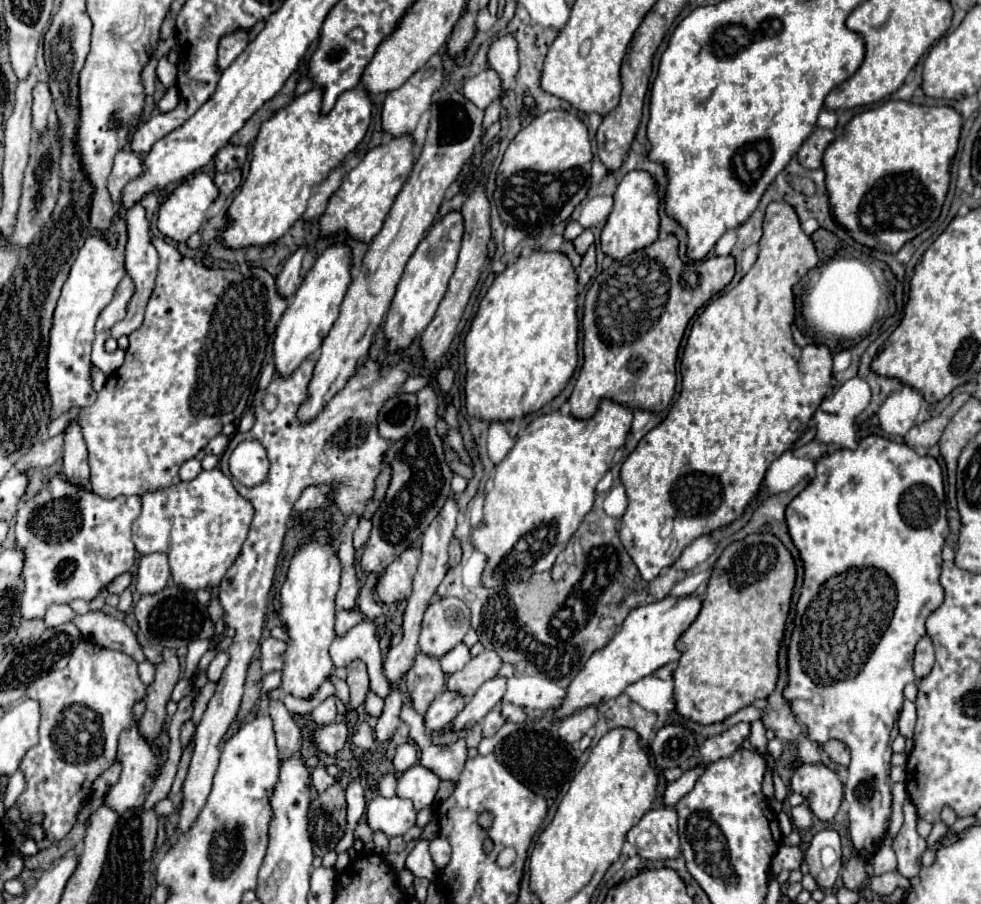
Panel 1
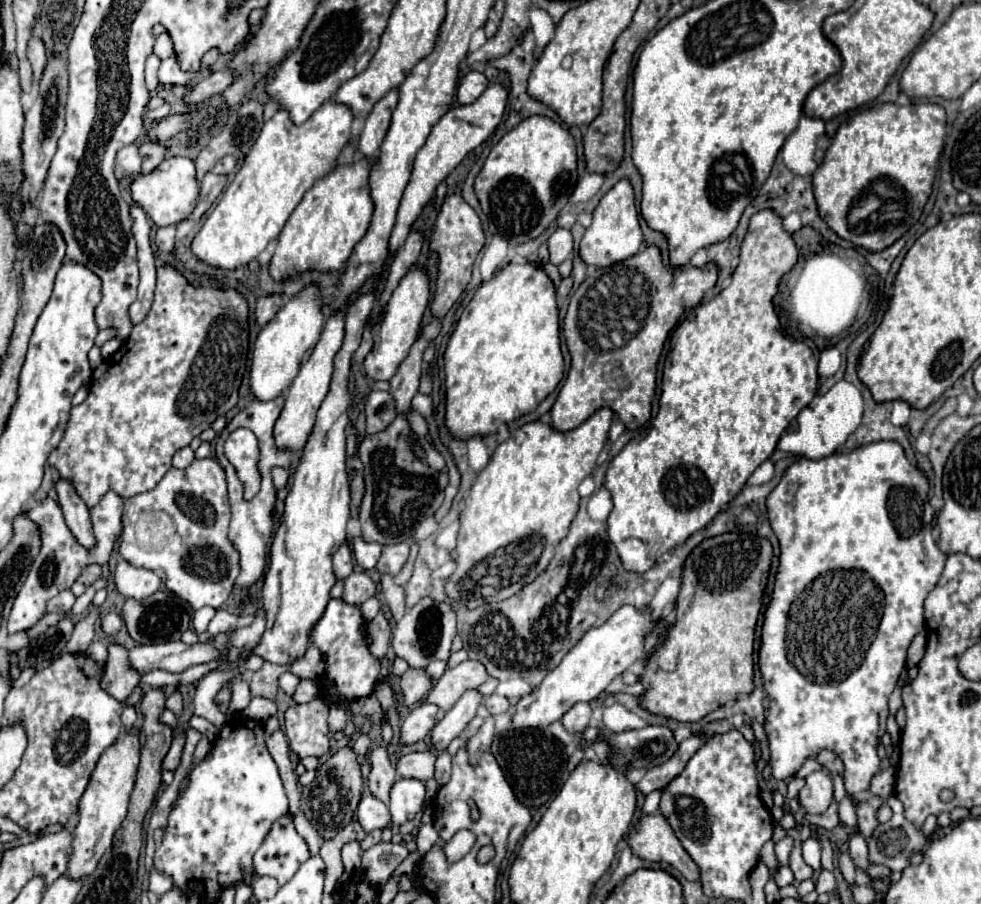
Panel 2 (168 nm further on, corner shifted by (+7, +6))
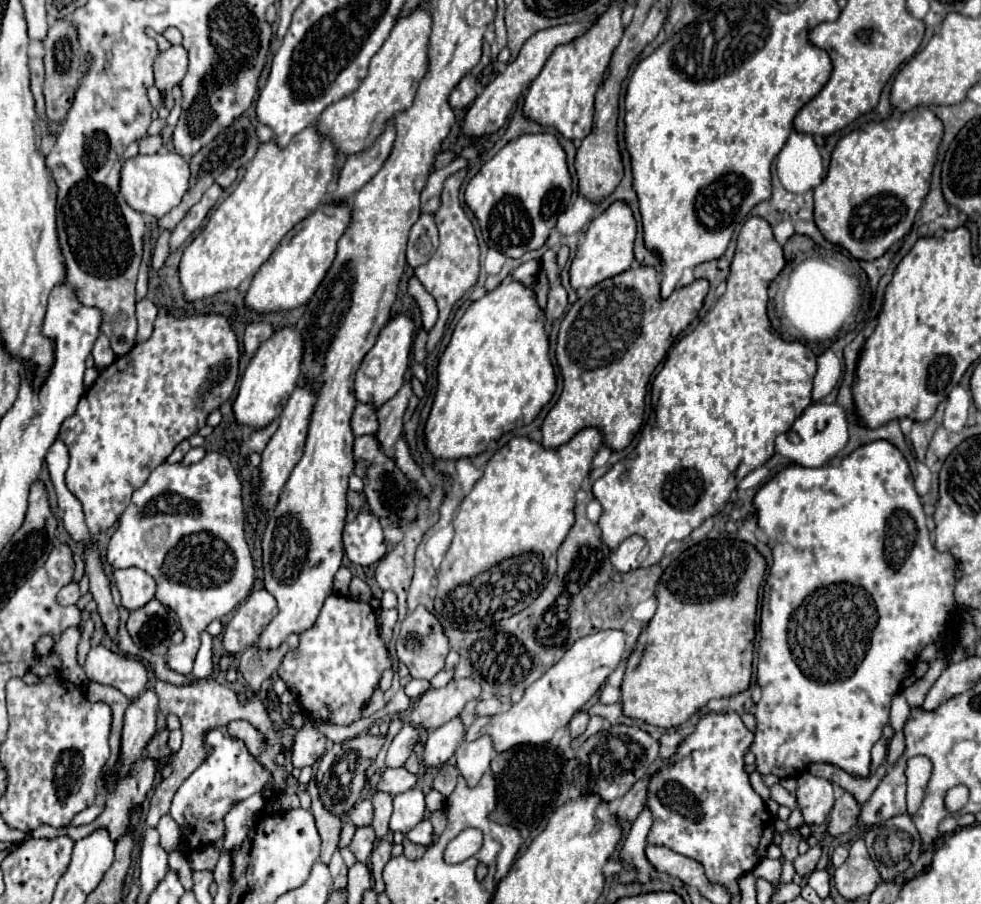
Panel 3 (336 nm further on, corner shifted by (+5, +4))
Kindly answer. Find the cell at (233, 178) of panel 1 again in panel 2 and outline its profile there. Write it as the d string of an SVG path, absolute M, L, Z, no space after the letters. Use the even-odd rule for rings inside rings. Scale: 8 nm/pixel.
M215 173L205 175L205 179L201 181L199 203L197 203L195 211L193 211L189 217L191 217L191 219L201 219L203 213L211 207L211 203L219 197L219 193L223 191L223 187L225 187L225 177L223 177L223 175L215 175Z

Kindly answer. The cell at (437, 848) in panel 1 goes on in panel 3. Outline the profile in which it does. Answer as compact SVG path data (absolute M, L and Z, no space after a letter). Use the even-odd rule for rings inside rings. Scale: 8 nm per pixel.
M423 819L419 821L419 825L415 825L415 829L411 829L407 833L407 839L413 841L413 843L419 843L419 845L429 845L431 839L433 839L433 827L431 827L431 821L429 819Z

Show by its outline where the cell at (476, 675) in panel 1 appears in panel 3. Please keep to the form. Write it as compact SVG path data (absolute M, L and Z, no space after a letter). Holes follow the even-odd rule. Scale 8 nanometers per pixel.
M453 679L441 689L429 689L415 703L409 721L423 729L437 729L447 721L461 715L467 701L477 699L481 693L479 683L473 679Z

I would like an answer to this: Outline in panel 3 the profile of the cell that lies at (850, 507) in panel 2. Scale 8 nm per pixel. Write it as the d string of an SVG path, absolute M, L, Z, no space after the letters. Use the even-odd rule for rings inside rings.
M873 441L861 445L839 465L823 465L817 469L807 469L801 465L785 467L757 491L757 495L753 497L753 505L757 509L757 525L769 537L767 545L773 553L773 565L765 581L761 609L761 641L757 665L757 685L761 687L761 699L759 703L755 703L753 713L755 739L751 743L751 751L755 753L757 773L773 773L783 779L793 777L793 771L807 771L811 763L831 763L853 777L867 777L871 765L871 747L881 739L881 729L889 719L893 695L899 693L901 683L915 665L921 649L939 639L949 619L957 611L957 603L953 597L953 589L957 583L955 557L949 553L939 553L929 541L923 505L913 487L911 469L901 451L889 441Z

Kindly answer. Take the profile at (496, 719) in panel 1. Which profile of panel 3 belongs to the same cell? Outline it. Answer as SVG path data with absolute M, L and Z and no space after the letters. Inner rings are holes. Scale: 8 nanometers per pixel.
M487 735L471 743L463 741L455 751L457 769L471 787L475 787L481 781L481 777L489 771L491 759L493 759L493 743Z

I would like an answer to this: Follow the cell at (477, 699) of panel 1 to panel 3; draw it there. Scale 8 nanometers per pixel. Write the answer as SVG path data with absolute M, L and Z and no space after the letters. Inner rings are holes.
M459 717L441 725L439 729L431 731L425 741L421 763L425 767L441 767L443 763L447 763L451 759L451 755L455 753L457 745L463 739L463 735L465 735L465 729L463 729Z

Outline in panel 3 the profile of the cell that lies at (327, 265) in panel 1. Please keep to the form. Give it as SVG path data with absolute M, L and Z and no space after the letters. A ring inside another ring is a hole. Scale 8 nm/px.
M293 327L279 329L269 341L265 341L257 349L249 367L243 373L237 397L233 401L233 415L239 425L247 425L251 429L263 429L273 419L279 417L283 405L297 387L301 375L301 353L303 353L303 343Z

